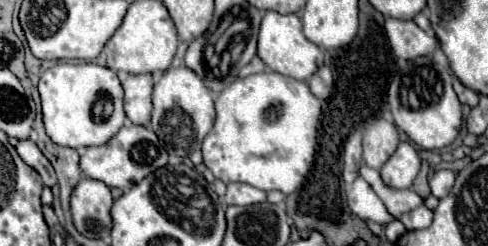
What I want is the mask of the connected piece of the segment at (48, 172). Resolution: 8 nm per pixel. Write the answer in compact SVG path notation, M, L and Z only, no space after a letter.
M21 143L21 147L16 147L16 150L25 163L29 163L31 167L35 167L35 169L39 171L45 187L53 189L53 185L57 185L57 175L55 175L55 171L53 171L51 163L43 157L43 153L41 153L33 143L31 143L31 145L29 145L29 143L27 143L27 145Z

